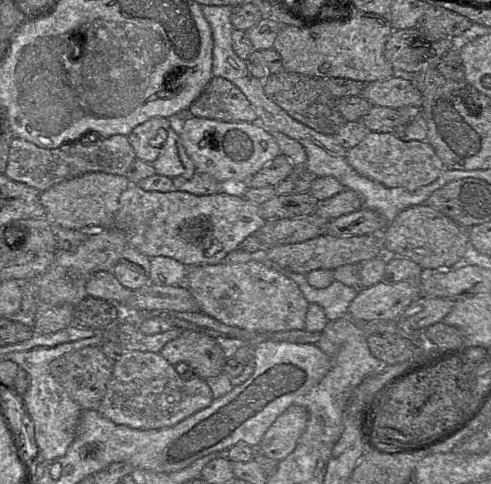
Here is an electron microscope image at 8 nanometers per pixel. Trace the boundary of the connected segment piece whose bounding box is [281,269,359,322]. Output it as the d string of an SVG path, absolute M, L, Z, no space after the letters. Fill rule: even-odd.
M282 269L284 276L294 281L308 303L315 303L324 310L328 322L346 317L350 303L357 296L359 289L334 280L328 287L317 289L310 286L306 275Z

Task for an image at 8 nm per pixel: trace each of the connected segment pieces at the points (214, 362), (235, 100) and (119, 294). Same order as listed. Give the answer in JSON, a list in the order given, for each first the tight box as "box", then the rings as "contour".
[{"box":[159,331,225,378],"contour":[[[182,331],[159,352],[173,366],[186,363],[194,375],[212,378],[224,372],[225,356],[214,337],[195,331]]]},{"box":[188,77,257,123],"contour":[[[212,77],[188,108],[188,115],[222,122],[257,123],[257,116],[244,94],[230,81]]]},{"box":[85,271,132,307],"contour":[[[98,271],[92,274],[85,289],[87,296],[102,299],[111,304],[119,304],[121,307],[124,307],[132,292],[131,289],[119,283],[112,271]]]}]

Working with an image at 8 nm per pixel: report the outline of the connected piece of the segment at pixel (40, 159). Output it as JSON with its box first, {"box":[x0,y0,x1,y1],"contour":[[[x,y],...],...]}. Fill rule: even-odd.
{"box":[5,133,135,192],"contour":[[[87,133],[78,141],[54,149],[43,149],[29,141],[13,137],[10,143],[5,175],[14,181],[43,192],[55,184],[89,172],[125,176],[135,158],[135,152],[125,135],[98,138],[95,134]]]}

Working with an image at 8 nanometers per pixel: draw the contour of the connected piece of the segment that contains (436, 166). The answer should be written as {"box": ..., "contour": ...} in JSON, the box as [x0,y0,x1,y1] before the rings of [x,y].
{"box":[346,132,445,190],"contour":[[[369,132],[358,145],[347,150],[346,159],[358,174],[389,188],[416,190],[436,181],[445,170],[427,141],[403,141],[393,133]]]}

